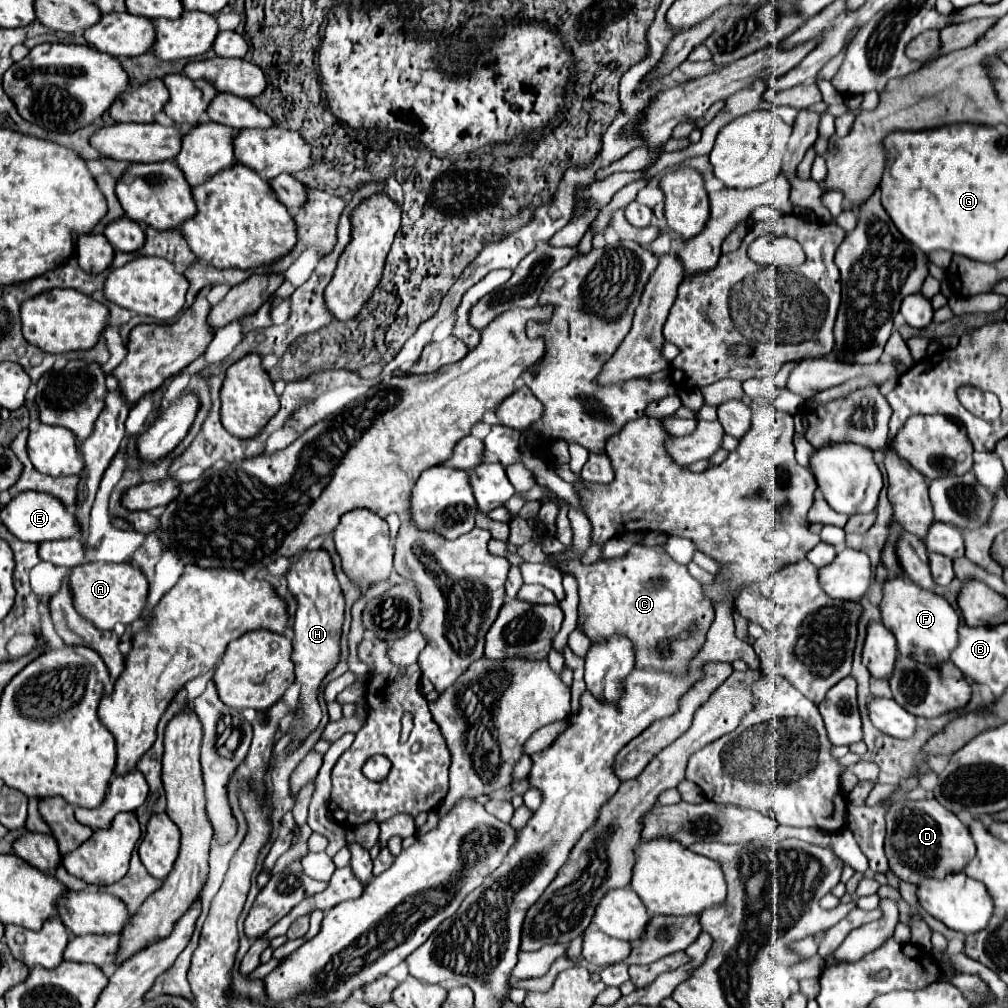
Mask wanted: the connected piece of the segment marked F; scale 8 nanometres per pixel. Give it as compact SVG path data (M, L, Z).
M905 573L889 575L883 583L883 599L879 603L883 625L895 635L897 649L905 657L913 657L925 665L937 667L949 661L951 649L957 647L957 627L959 615L945 601L945 597L913 585Z

